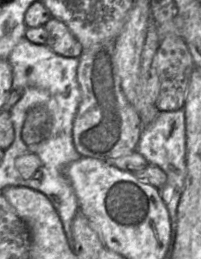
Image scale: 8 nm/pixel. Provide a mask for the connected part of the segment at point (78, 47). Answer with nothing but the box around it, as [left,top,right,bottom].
[44,17,83,58]

